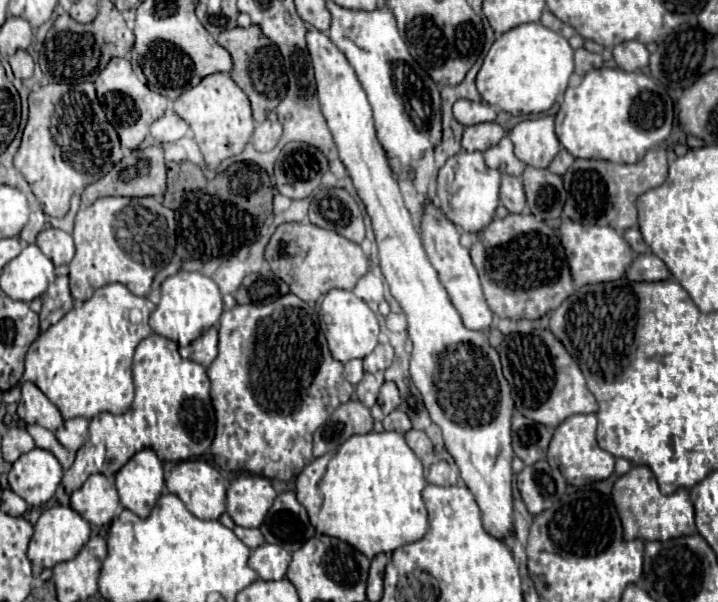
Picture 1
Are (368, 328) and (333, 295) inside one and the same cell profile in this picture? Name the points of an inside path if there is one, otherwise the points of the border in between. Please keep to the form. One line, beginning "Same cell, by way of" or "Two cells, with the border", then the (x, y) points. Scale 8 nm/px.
Same cell, by way of (350, 311)

